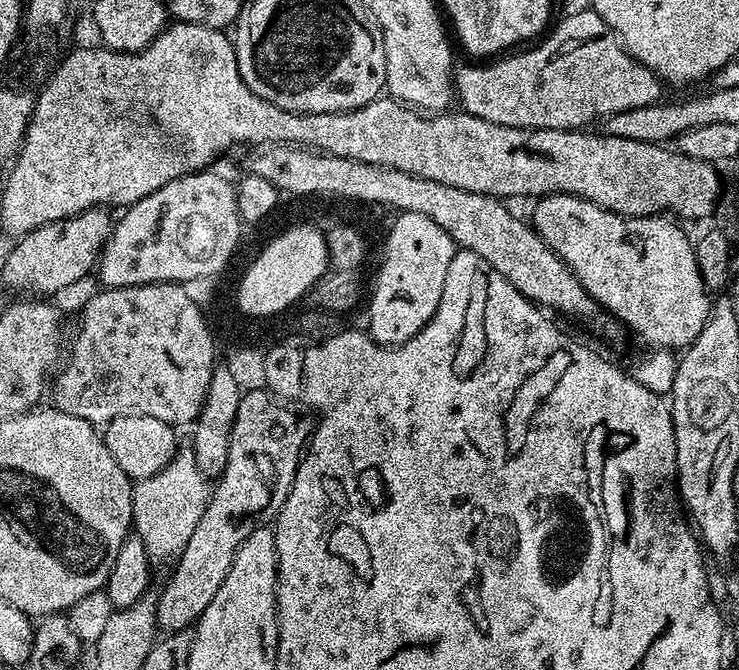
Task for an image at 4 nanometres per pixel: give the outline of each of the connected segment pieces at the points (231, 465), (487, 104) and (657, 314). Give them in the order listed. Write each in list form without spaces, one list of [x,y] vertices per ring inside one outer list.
[[[260,388],[249,392],[247,389],[240,397],[234,430],[230,430],[226,470],[215,481],[206,510],[198,518],[190,542],[180,552],[174,564],[176,569],[155,603],[156,627],[161,633],[186,632],[195,625],[214,594],[218,594],[222,582],[226,582],[234,554],[255,527],[253,518],[275,519],[293,485],[310,439],[310,424],[299,416],[299,411],[281,402],[271,391]]]
[[[572,12],[554,28],[548,40],[541,39],[529,52],[493,59],[485,68],[457,67],[454,92],[463,111],[502,126],[584,130],[595,120],[650,106],[663,97],[660,77],[630,55],[596,12]]]
[[[559,194],[537,199],[535,204],[530,223],[536,233],[564,259],[601,308],[616,317],[631,335],[641,336],[656,350],[684,350],[695,342],[711,314],[713,297],[702,282],[693,237],[688,237],[675,219],[664,214],[619,216],[589,200]]]

